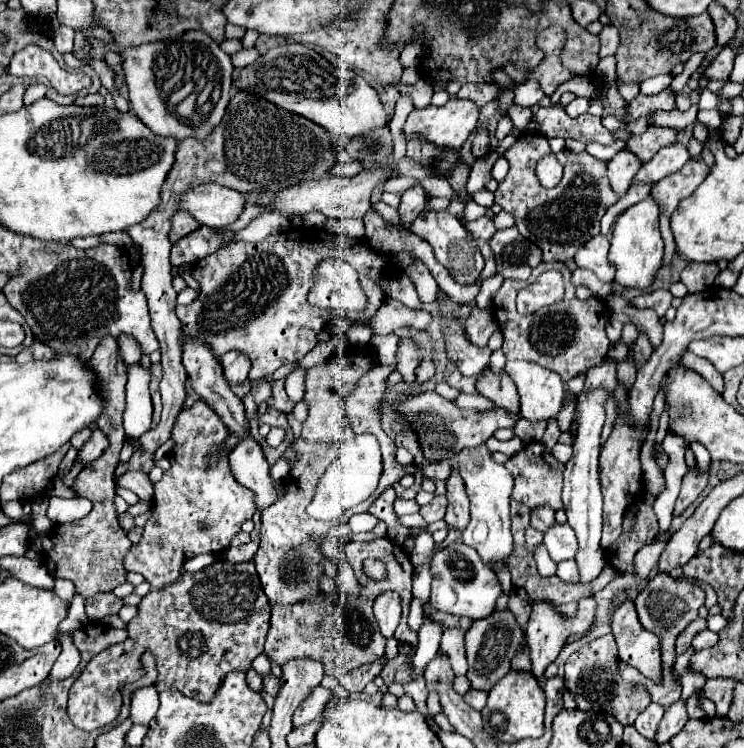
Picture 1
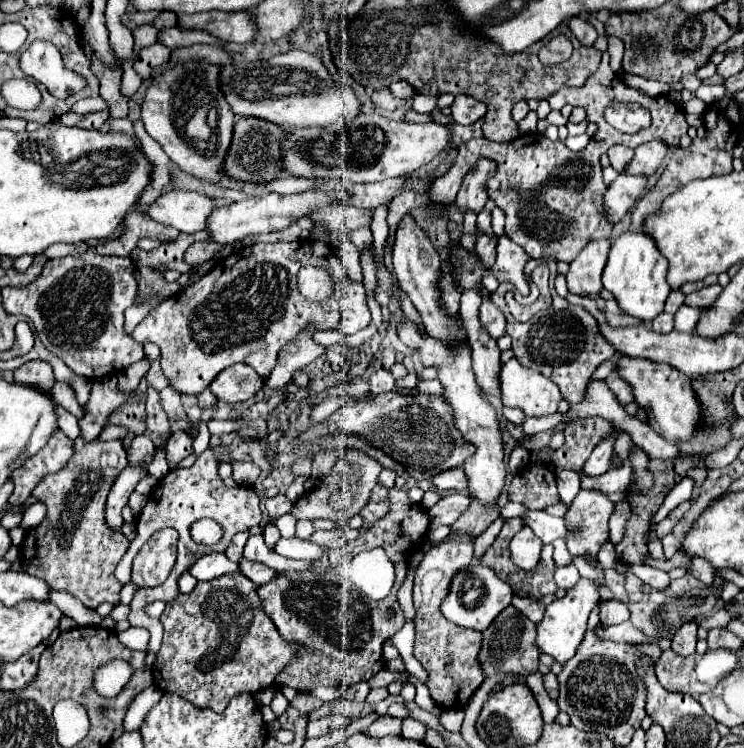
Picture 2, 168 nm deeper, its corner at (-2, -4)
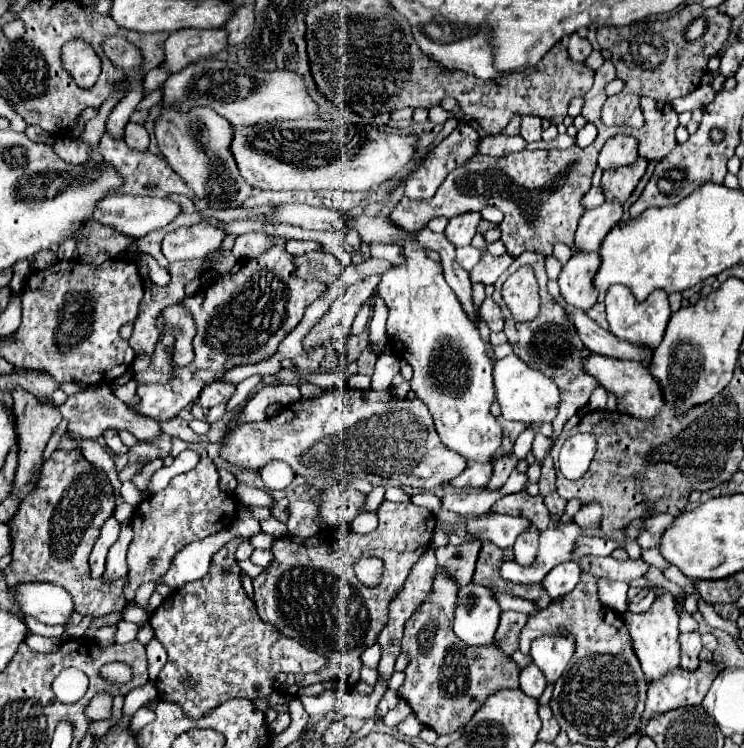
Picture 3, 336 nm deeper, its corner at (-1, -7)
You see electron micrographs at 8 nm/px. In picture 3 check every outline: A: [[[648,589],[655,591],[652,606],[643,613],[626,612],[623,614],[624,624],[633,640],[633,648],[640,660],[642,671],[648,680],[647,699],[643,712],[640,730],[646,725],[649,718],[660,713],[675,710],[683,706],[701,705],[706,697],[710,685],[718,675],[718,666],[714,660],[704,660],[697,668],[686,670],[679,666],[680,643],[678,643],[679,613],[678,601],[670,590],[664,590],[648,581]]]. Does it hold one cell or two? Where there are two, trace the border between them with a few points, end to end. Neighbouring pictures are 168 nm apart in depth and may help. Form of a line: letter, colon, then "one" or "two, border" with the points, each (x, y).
A: two, border (678, 666), (669, 668), (648, 683)

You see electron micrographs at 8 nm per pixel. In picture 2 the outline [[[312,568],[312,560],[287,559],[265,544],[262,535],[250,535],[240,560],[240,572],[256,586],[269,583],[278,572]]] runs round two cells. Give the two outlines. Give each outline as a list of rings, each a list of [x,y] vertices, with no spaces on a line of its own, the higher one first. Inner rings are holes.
[[[250,535],[243,551],[243,558],[246,560],[263,563],[270,566],[274,571],[303,571],[312,568],[312,560],[287,559],[265,544],[262,535]]]
[[[246,558],[240,560],[240,572],[242,572],[245,577],[248,577],[250,581],[253,581],[256,586],[269,583],[269,581],[272,581],[278,574],[274,569],[270,569],[270,566],[246,560]]]

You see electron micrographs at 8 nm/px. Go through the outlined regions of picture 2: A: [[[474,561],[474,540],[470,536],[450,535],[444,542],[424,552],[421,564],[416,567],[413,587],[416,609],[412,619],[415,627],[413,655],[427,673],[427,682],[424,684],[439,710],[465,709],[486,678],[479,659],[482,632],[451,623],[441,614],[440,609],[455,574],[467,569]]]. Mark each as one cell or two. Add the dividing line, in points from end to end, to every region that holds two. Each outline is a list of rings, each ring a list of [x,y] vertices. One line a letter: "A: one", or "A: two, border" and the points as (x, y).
A: one

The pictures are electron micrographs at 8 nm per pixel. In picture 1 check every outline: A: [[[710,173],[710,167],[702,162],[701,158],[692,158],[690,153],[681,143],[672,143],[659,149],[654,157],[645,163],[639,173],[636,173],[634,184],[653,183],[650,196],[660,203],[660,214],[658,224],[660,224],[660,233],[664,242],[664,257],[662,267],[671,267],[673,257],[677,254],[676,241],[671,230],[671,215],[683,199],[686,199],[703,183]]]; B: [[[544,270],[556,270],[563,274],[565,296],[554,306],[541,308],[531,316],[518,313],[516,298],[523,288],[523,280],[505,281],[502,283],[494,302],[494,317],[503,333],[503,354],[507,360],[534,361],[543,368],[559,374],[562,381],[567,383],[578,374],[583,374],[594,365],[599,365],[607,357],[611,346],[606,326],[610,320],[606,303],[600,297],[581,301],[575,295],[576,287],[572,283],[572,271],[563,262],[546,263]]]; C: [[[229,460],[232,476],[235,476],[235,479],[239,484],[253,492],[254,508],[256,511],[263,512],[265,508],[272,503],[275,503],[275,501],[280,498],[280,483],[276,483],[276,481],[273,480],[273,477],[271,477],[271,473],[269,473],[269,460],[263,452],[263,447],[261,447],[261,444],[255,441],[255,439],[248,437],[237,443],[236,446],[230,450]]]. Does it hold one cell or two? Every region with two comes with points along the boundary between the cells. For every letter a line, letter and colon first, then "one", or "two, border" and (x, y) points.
A: two, border (692, 158), (678, 170), (668, 174), (654, 184)
B: one
C: one

